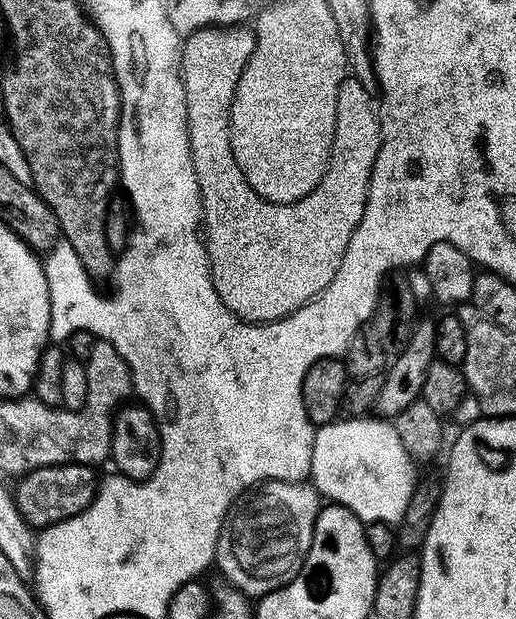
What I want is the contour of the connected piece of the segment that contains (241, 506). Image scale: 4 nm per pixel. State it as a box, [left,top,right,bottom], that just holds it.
[214,480,321,600]

